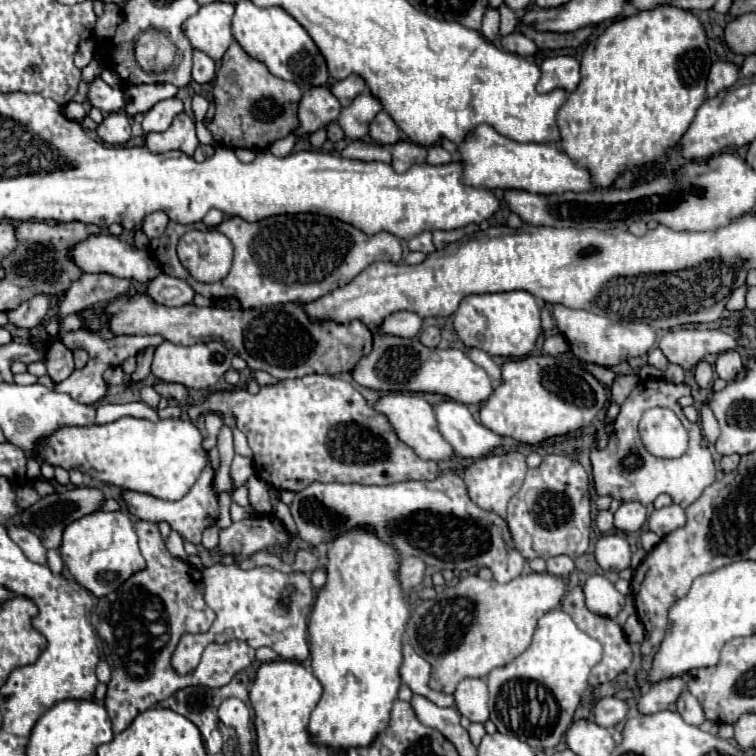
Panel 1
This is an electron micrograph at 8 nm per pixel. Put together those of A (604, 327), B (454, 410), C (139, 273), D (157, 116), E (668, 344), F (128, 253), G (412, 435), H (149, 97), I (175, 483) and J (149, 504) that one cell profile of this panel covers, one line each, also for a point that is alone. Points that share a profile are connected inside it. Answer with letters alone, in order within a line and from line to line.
A
B
C F
D
E
G
H
I
J

